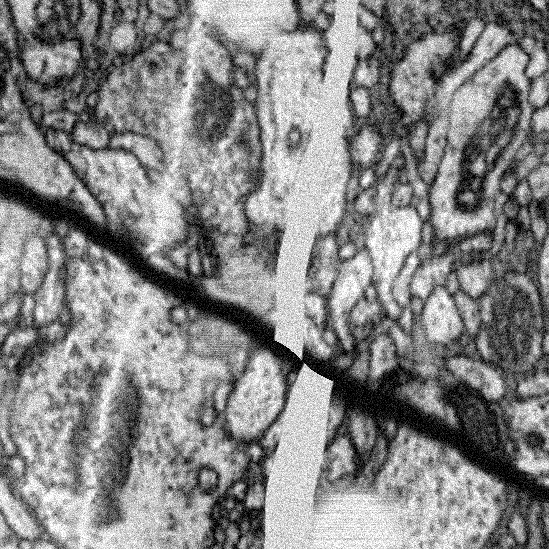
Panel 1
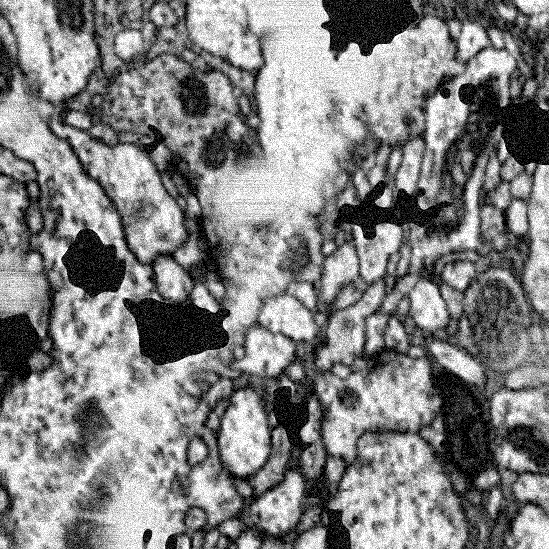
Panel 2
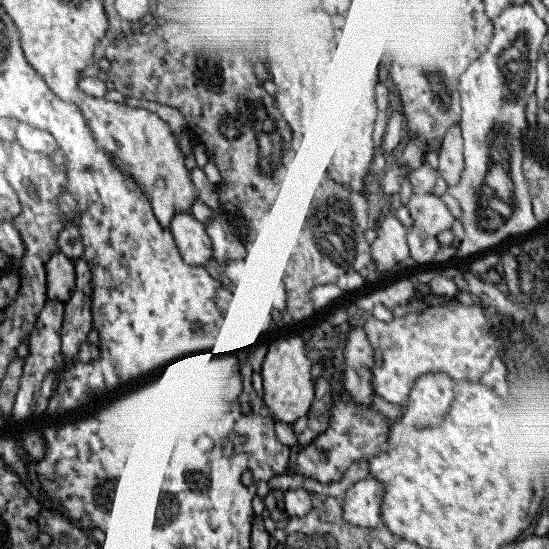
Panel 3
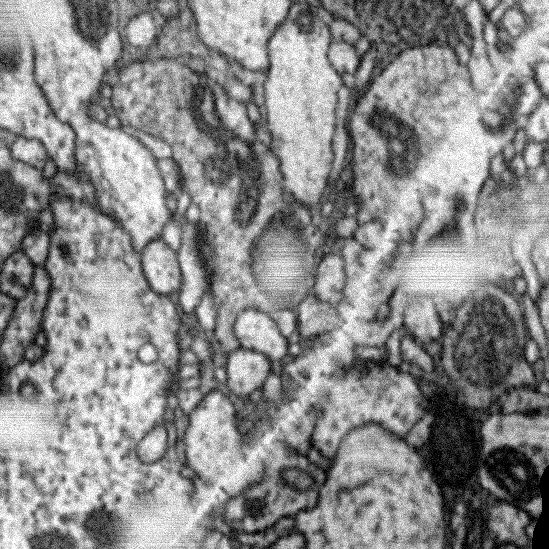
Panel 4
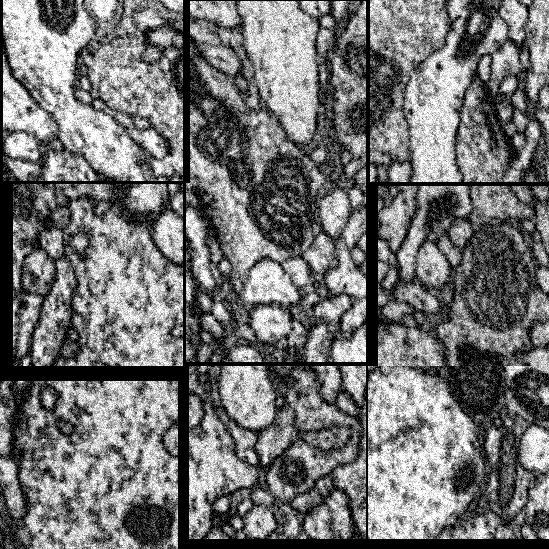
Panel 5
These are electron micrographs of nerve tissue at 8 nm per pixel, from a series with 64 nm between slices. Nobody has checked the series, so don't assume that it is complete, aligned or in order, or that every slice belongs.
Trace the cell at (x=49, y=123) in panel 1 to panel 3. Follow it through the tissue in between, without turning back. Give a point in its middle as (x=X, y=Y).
(x=96, y=87)

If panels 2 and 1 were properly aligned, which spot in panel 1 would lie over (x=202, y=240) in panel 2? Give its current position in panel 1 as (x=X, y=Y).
(x=195, y=229)

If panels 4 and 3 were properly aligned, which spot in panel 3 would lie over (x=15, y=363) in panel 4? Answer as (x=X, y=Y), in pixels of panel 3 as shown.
(x=75, y=366)

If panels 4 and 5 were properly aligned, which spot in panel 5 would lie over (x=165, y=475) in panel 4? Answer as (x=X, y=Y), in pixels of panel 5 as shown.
(x=209, y=437)

